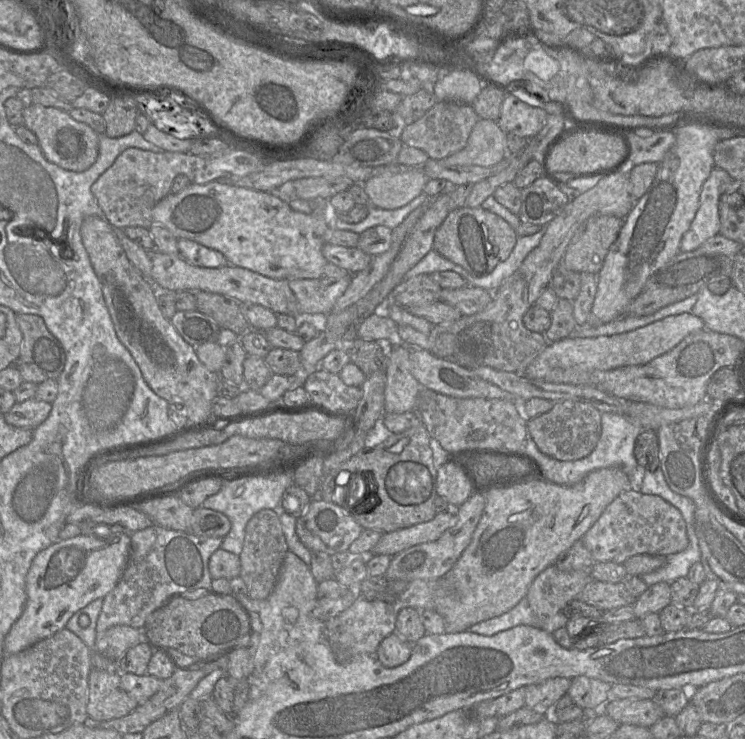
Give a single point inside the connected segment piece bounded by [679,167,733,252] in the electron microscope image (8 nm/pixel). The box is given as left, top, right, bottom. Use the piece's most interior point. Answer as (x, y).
(706, 224)

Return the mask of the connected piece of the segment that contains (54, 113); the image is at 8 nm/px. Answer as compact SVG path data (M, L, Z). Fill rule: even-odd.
M31 104L24 107L23 125L37 136L38 145L46 159L65 170L83 172L98 158L99 134L87 124L73 119L69 112L55 107Z

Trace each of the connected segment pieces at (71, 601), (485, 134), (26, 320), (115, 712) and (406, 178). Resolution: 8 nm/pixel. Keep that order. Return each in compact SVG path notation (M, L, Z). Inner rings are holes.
M81 534L67 540L58 541L39 552L33 559L26 576L27 600L24 611L4 639L4 655L19 653L37 642L49 638L65 628L75 612L98 598L104 598L115 588L127 568L130 549L131 536L127 534L113 534L107 538Z
M479 118L465 147L437 161L444 167L463 165L490 167L502 161L506 155L506 133L502 131L497 121Z
M17 314L16 321L22 332L22 342L15 366L23 382L38 385L48 379L57 380L66 361L60 342L49 332L38 315Z
M91 668L88 679L87 715L91 723L122 718L138 703L122 688L120 672Z
M420 167L399 171L384 171L372 176L362 185L372 206L394 210L419 196L429 177Z

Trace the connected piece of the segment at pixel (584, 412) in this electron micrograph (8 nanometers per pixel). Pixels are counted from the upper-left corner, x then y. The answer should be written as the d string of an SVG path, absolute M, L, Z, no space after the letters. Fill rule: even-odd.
M558 401L548 412L528 420L527 430L543 454L561 461L577 460L589 455L596 447L601 435L601 412L589 403Z

